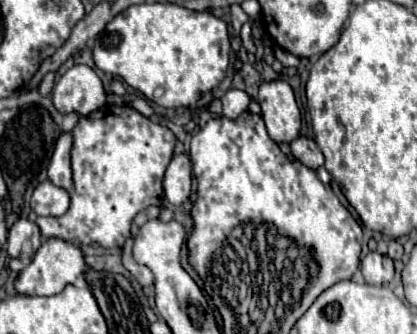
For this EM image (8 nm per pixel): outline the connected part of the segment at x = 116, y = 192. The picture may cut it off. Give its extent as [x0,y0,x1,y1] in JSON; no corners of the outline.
[37,104,175,248]

